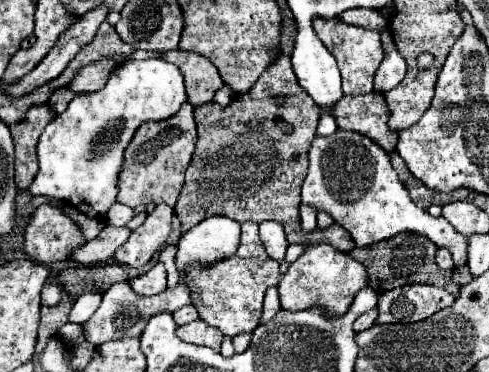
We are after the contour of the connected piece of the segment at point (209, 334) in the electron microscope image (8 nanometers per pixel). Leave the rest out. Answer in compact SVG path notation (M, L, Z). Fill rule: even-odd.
M194 320L186 326L178 326L176 328L176 336L184 342L190 342L190 344L198 344L198 346L208 346L216 352L220 352L220 344L224 340L222 332L218 328L212 328L208 326L204 320Z

